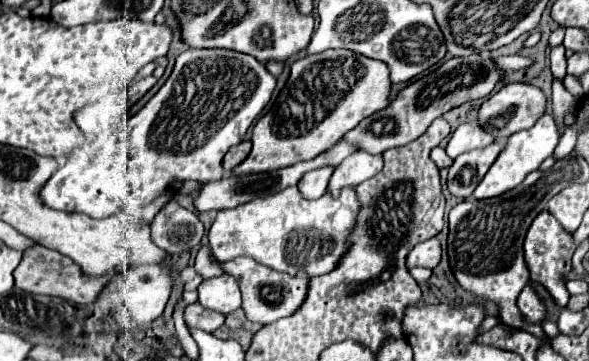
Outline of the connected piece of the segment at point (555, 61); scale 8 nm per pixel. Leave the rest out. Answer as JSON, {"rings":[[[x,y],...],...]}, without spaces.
{"rings":[[[563,45],[554,47],[550,51],[550,69],[554,79],[564,79],[566,76],[567,58]]]}

